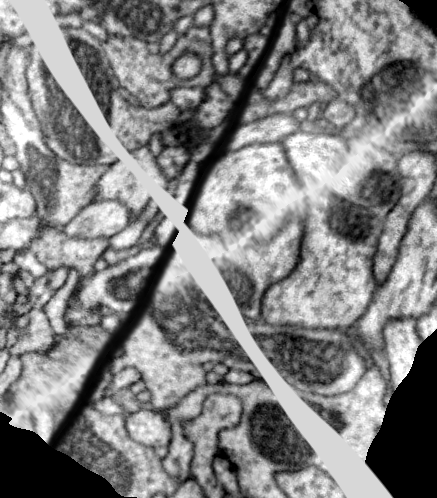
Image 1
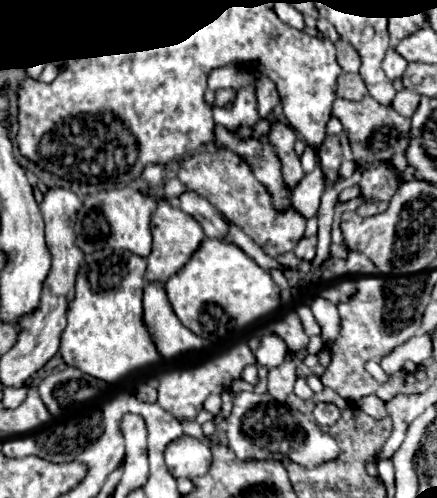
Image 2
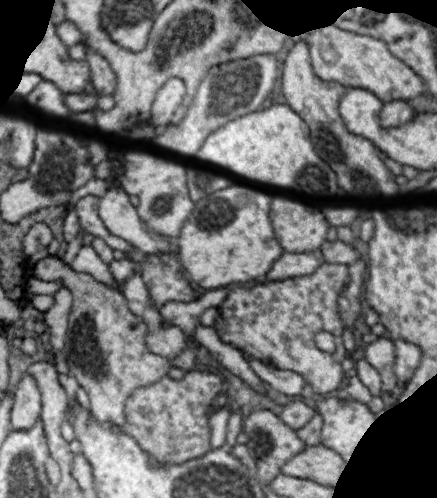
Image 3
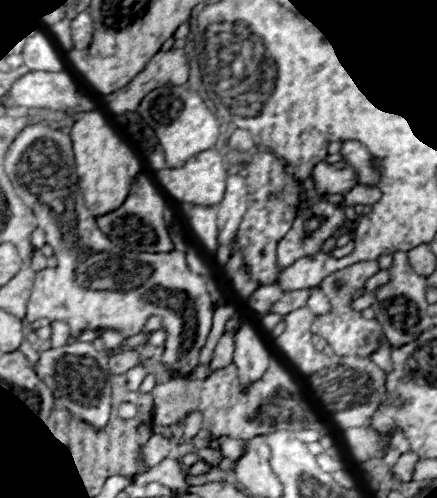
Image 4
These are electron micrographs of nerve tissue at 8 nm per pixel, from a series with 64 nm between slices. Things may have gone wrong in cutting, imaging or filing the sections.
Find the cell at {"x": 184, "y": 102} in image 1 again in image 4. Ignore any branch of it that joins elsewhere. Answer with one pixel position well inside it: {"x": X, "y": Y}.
{"x": 319, "y": 301}

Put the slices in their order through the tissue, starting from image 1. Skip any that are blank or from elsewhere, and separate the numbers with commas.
1, 4, 2, 3

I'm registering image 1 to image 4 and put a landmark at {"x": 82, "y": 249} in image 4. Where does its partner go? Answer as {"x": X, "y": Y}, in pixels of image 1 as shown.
{"x": 212, "y": 339}

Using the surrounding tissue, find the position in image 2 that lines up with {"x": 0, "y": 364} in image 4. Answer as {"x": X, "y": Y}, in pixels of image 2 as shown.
{"x": 216, "y": 482}

